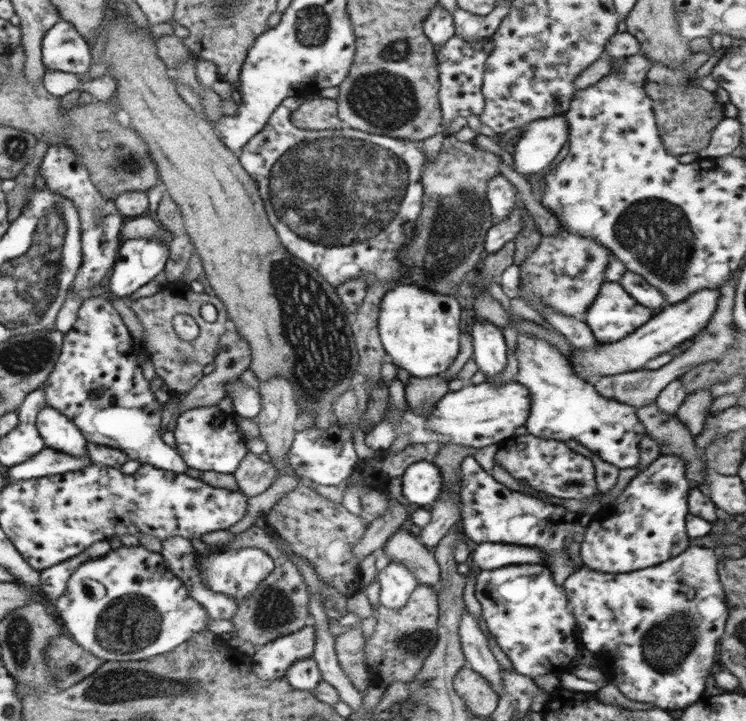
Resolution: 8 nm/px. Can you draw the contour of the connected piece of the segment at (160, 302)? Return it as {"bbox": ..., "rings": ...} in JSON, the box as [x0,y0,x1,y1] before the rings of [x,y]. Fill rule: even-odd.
{"bbox":[130,288,230,394],"rings":[[[164,288],[153,296],[141,297],[130,303],[130,308],[136,313],[144,331],[146,340],[144,350],[149,351],[152,367],[150,368],[160,378],[173,394],[188,392],[204,376],[204,366],[210,364],[216,358],[216,348],[220,336],[230,328],[229,314],[225,304],[215,295],[211,296],[205,292],[194,292],[191,289],[178,292]],[[204,304],[213,304],[217,310],[218,320],[206,322],[200,315],[200,308]],[[187,314],[194,318],[198,324],[199,335],[190,341],[178,336],[173,326],[173,319],[176,315]]]}

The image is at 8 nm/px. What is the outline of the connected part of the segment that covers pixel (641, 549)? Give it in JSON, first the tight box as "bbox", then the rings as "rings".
{"bbox":[579,453,692,573],"rings":[[[661,453],[615,499],[611,505],[613,514],[587,526],[587,536],[579,549],[583,565],[597,572],[626,573],[685,552],[692,546],[686,531],[687,498],[692,485],[686,476],[686,462],[680,456]]]}

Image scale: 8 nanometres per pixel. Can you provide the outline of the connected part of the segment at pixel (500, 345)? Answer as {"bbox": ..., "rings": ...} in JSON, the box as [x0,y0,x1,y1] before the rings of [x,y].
{"bbox":[470,319,508,378],"rings":[[[478,319],[470,336],[473,339],[472,356],[480,372],[484,372],[487,378],[502,374],[508,364],[506,340],[502,329],[486,320]]]}

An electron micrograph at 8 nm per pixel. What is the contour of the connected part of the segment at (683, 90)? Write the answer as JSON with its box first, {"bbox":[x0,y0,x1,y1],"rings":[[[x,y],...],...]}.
{"bbox":[644,81,725,155],"rings":[[[646,81],[644,90],[652,99],[653,114],[660,135],[660,140],[664,148],[673,155],[686,154],[693,152],[699,154],[711,141],[711,134],[716,126],[725,118],[724,104],[718,103],[714,93],[710,93],[702,87],[693,85],[660,85]]]}

